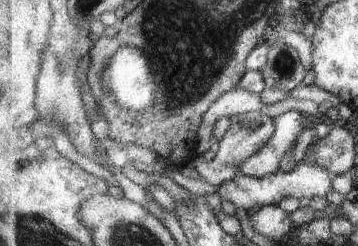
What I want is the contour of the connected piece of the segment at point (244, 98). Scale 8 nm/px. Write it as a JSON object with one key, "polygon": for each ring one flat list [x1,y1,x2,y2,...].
{"polygon":[[238,83,236,88,232,88,230,92,226,92,224,96,220,96,203,116,202,124,198,130,198,134,196,134,198,156,210,150,210,144,214,142,212,136,214,124,220,118,228,116,231,119,232,116,238,116,238,114,264,110,264,106,266,104,262,102,262,98,258,94,244,90,240,83]]}

